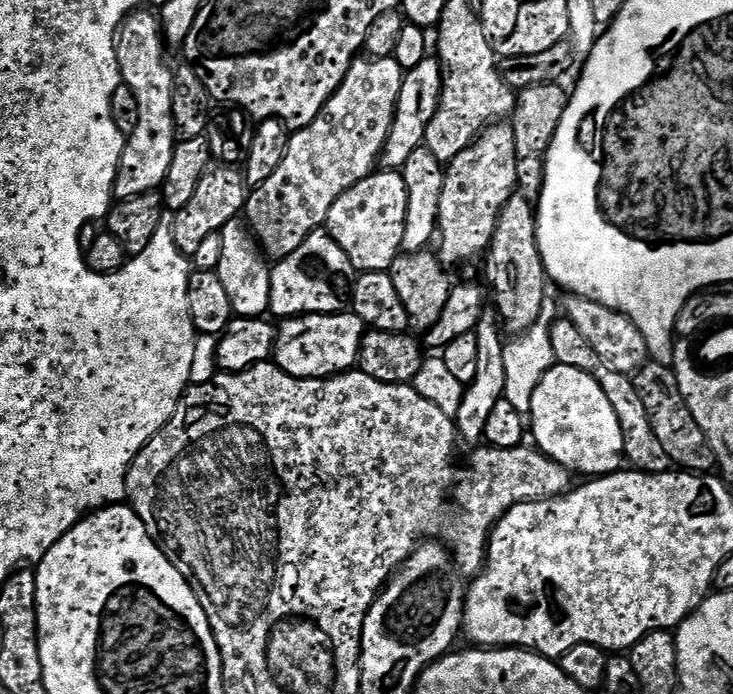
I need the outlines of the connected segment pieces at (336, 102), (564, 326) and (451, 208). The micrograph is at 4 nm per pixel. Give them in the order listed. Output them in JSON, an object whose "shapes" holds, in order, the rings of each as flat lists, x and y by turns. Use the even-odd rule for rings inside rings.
{"shapes":[[[387,55,368,58,372,60,357,58,350,66,342,86,338,86,326,106,322,106,318,118,314,118,310,126,297,128,289,135,286,158,282,158,278,170,274,170,274,174,270,174,264,184,257,184,249,191,246,223,259,240,265,257,277,261,294,254,294,250,298,250,298,246,302,246,302,242,306,242,312,232,325,227,330,208,339,196,377,171,390,126,396,117,398,94,402,90,405,73,396,59,387,56,387,60,384,56]],[[557,318,553,321,548,334,550,356,556,364,574,366,574,370,582,370,590,374,602,386,606,398,610,398,610,406,614,406,614,414,618,414,618,426,622,426,622,442,624,443,623,459,628,460,633,469,638,472,662,474,673,471,674,465,670,454,662,447,658,434,654,434,654,426,650,426,650,414,646,414,646,406,638,395,636,381,629,373,614,370,614,366,606,366,602,357,586,342,585,336,578,331,578,326,567,318]],[[497,122,488,125,479,136,473,140,462,154,447,161,444,168,444,185,442,186,441,208,438,229,438,255,446,266,452,264,464,264,475,256,483,257,496,233,498,220,506,202,510,202,516,195,516,183,519,185,522,180,522,161,516,153,514,142,514,130,511,123]]]}

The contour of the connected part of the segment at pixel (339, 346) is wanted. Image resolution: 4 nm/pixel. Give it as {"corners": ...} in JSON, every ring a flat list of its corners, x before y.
{"corners":[[351,310,312,312,308,316,289,316,276,333,274,362,286,374,303,380,327,380,357,367,366,326]]}

